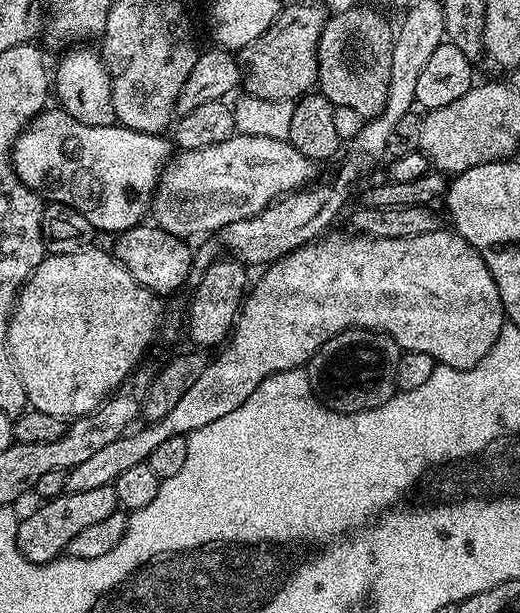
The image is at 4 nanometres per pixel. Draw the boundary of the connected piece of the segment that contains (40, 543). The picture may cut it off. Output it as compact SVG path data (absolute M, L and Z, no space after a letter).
M110 484L96 486L93 490L80 492L66 491L62 496L54 496L52 500L40 503L40 508L35 508L26 517L19 521L17 530L17 546L21 554L34 564L48 564L50 560L62 557L66 553L69 541L76 534L81 534L88 526L96 522L105 522L109 514L113 514L120 507L119 499L114 487Z

